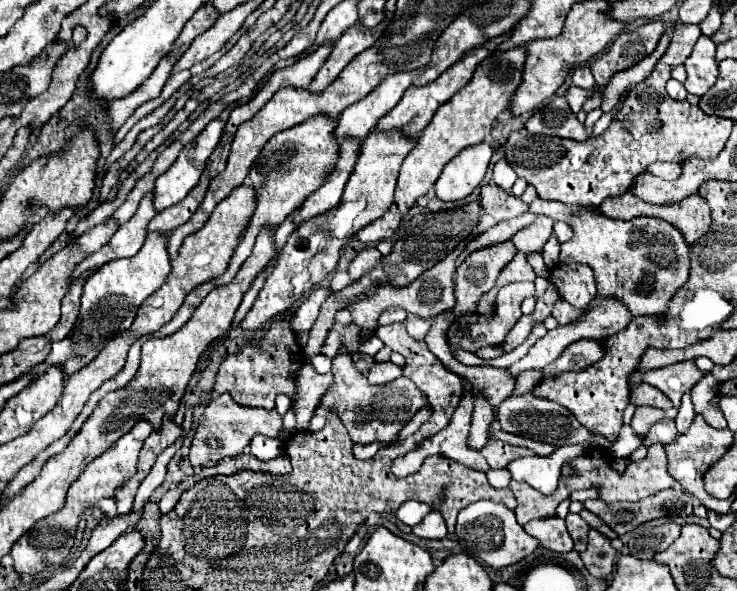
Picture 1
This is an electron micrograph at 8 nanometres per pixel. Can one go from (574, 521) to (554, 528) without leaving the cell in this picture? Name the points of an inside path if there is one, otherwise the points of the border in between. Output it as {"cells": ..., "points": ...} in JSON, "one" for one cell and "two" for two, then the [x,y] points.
{"cells":"two","points":[[565,519],[566,526],[570,531],[570,536],[572,536],[572,540],[574,541],[574,549]]}

